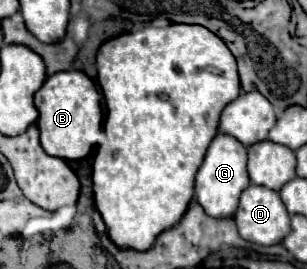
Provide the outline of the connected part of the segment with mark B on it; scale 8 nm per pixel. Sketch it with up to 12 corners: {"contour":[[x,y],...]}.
{"contour":[[80,70],[34,94],[40,142],[80,160],[108,140],[106,102]]}

